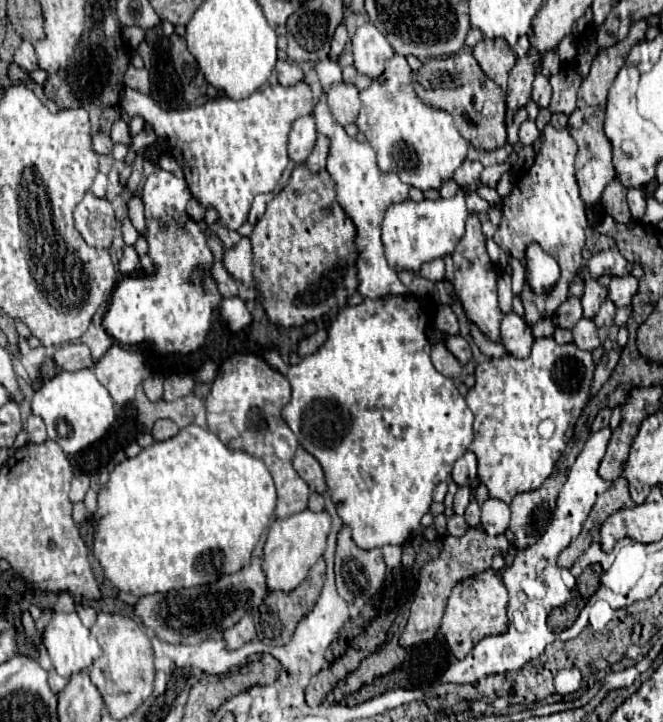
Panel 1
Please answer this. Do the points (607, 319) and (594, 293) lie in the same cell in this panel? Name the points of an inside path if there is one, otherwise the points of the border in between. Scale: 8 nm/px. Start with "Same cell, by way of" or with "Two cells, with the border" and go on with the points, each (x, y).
Two cells, with the border (592, 318), (597, 314), (597, 311), (600, 309), (600, 306), (608, 298)

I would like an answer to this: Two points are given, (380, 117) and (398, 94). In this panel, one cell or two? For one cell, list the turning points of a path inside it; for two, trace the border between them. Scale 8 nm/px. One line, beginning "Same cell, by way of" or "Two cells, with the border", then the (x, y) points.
Same cell, by way of (395, 112)

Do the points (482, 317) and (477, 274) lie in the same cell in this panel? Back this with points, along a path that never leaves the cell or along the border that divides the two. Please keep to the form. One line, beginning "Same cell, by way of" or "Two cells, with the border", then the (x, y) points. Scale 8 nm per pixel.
Same cell, by way of (482, 295)

